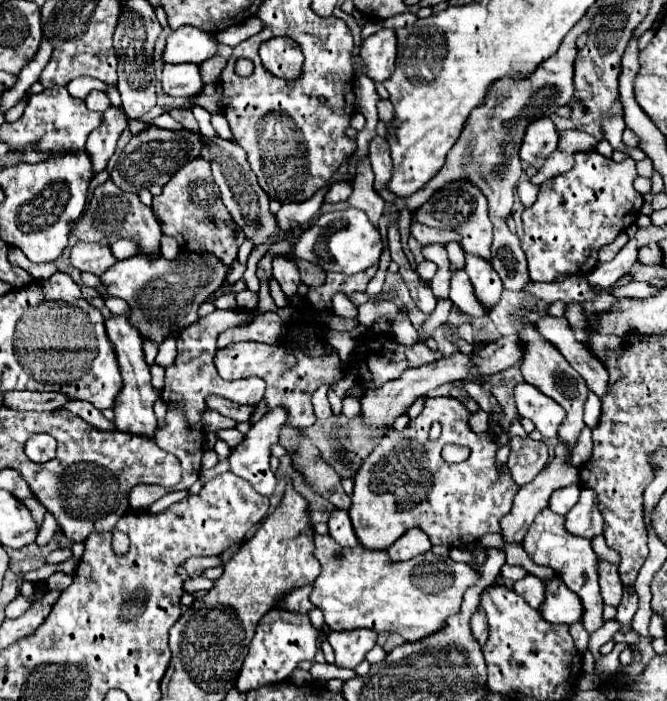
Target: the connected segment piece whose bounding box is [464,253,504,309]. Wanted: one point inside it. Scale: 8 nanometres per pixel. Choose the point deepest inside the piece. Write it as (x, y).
(487, 284)

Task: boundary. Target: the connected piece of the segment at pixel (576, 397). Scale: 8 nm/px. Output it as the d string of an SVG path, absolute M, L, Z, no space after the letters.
M516 321L516 331L524 339L524 357L522 357L522 367L520 367L524 373L524 379L530 385L534 385L536 389L540 389L544 395L552 397L566 411L566 417L558 429L558 439L560 439L560 443L564 443L566 453L572 455L572 449L576 447L578 435L584 427L582 413L584 413L584 403L588 399L586 383L582 381L582 377L578 377L578 373L574 373L574 369L570 365L566 365L566 359L550 343L542 341L540 333L536 331L536 325Z

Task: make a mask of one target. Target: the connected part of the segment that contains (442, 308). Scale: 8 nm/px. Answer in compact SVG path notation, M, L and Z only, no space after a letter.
M440 301L438 305L436 305L436 313L434 315L430 315L430 319L428 319L428 323L426 323L426 327L432 331L438 323L442 323L442 321L446 321L448 319L448 311L450 311L450 307L452 307L452 301Z

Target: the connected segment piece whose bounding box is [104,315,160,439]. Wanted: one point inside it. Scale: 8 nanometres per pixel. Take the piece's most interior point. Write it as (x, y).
(134, 414)

